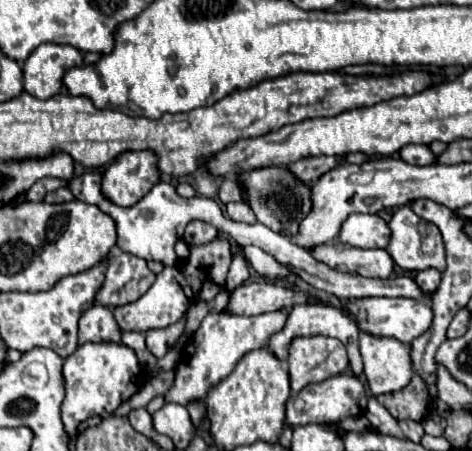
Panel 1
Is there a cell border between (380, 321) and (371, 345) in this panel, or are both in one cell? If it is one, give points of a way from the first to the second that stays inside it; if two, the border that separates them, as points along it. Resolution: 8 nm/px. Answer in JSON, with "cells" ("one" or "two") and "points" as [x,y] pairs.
{"cells":"two","points":[[360,331],[365,331],[374,334],[375,336],[394,338],[400,340],[401,342],[404,342],[405,344],[410,345]]}

